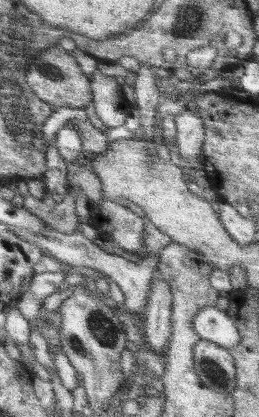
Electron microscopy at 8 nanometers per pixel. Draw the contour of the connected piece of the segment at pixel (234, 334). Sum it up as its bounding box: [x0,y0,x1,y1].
[192,306,240,349]

